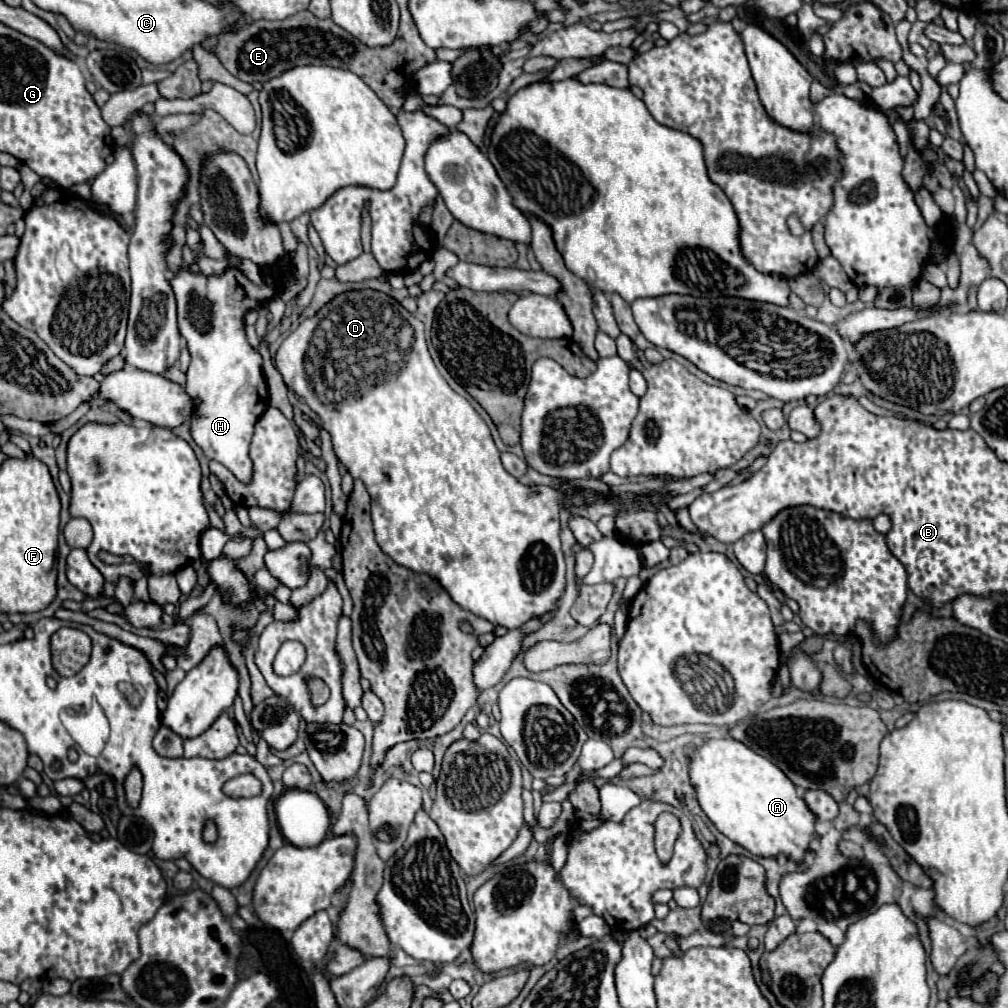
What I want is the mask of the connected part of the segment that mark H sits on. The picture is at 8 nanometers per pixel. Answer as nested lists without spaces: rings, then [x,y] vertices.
[[[287,261],[277,263],[269,275],[263,275],[263,283],[259,287],[253,285],[239,269],[227,269],[221,277],[203,277],[193,275],[185,267],[171,279],[171,287],[177,297],[179,331],[191,353],[191,365],[185,373],[185,391],[193,401],[189,417],[191,437],[209,461],[223,463],[245,483],[251,479],[251,459],[247,451],[253,425],[267,409],[269,393],[261,371],[263,357],[247,343],[243,315],[249,307],[253,309],[261,301],[273,299],[279,293],[283,271],[289,271]]]

